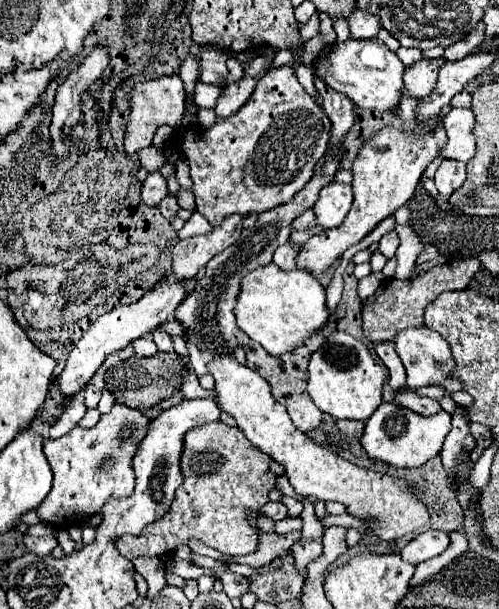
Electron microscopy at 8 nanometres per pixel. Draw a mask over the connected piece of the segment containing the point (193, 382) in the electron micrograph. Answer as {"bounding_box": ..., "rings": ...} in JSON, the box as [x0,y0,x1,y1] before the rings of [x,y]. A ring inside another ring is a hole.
{"bounding_box":[182,369,216,399],"rings":[[[192,369],[188,371],[188,375],[184,377],[184,383],[182,383],[182,395],[186,397],[186,399],[196,399],[196,397],[212,397],[212,399],[216,399],[216,391],[212,389],[212,391],[206,391],[206,389],[202,389],[200,387],[200,383],[198,383],[198,379],[192,375]]]}

